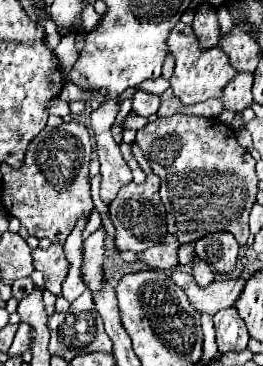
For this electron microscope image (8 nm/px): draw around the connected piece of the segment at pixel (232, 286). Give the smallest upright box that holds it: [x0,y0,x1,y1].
[172,270,246,314]

